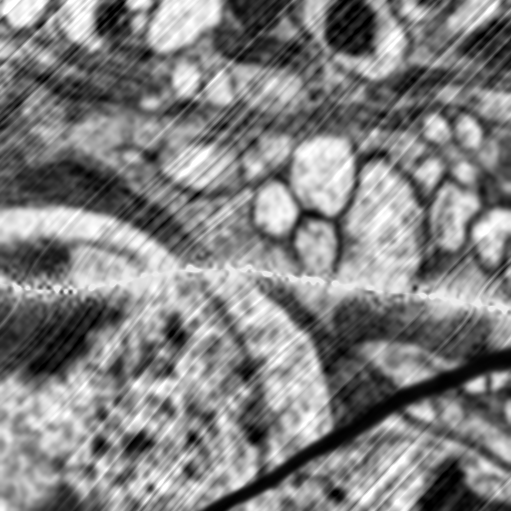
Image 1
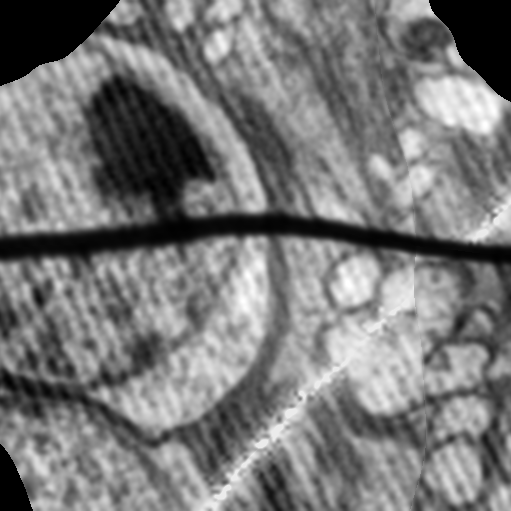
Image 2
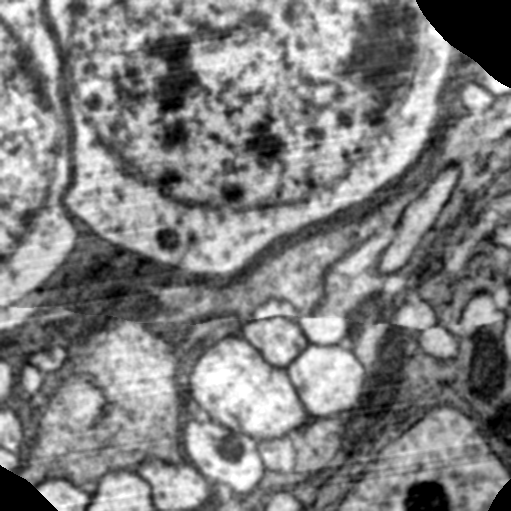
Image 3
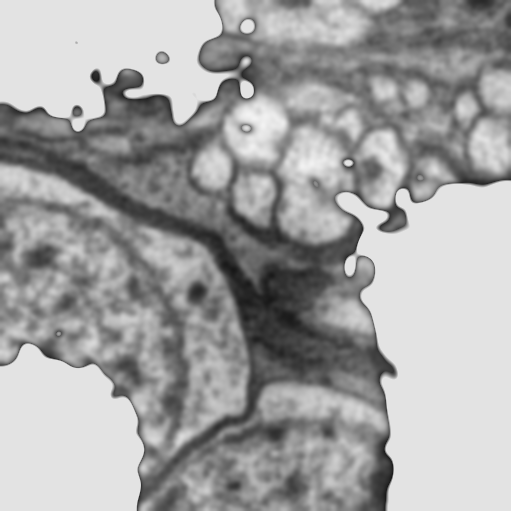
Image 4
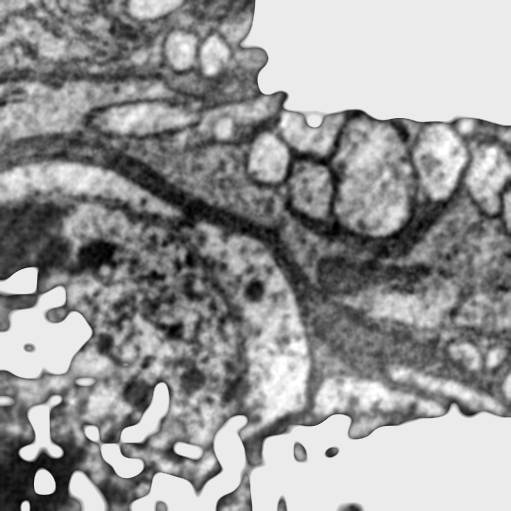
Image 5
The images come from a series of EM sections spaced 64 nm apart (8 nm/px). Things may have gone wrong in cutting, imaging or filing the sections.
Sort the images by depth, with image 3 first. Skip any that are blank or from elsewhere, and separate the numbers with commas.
3, 4, 5, 2, 1

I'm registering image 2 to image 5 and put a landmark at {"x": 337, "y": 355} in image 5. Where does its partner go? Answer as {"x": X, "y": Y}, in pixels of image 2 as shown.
{"x": 213, "y": 444}

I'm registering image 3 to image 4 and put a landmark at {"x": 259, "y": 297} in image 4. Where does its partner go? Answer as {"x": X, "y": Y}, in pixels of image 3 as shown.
{"x": 149, "y": 284}

